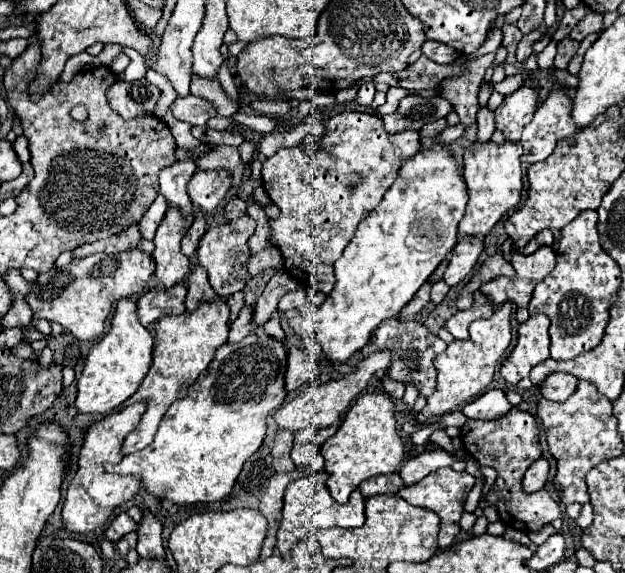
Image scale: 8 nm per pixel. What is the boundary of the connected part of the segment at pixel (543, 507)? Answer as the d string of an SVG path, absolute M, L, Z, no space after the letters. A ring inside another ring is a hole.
M513 406L505 416L497 420L467 420L461 428L461 440L467 454L471 454L481 464L493 466L497 470L497 480L487 494L487 502L497 508L499 518L505 522L505 526L523 532L537 532L545 524L563 516L559 504L546 490L542 493L525 494L521 488L523 472L531 466L533 460L541 458L537 422L529 412Z

